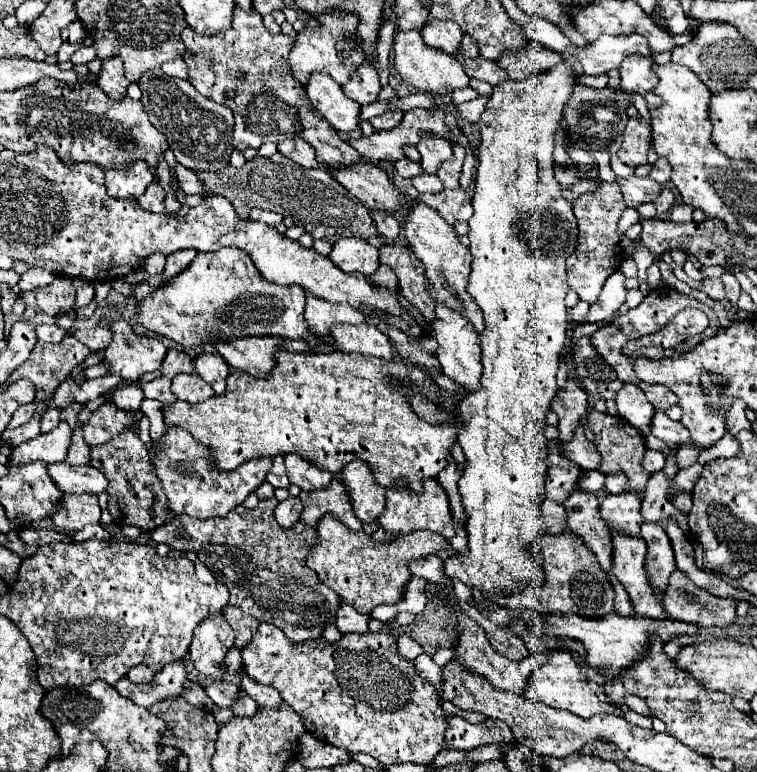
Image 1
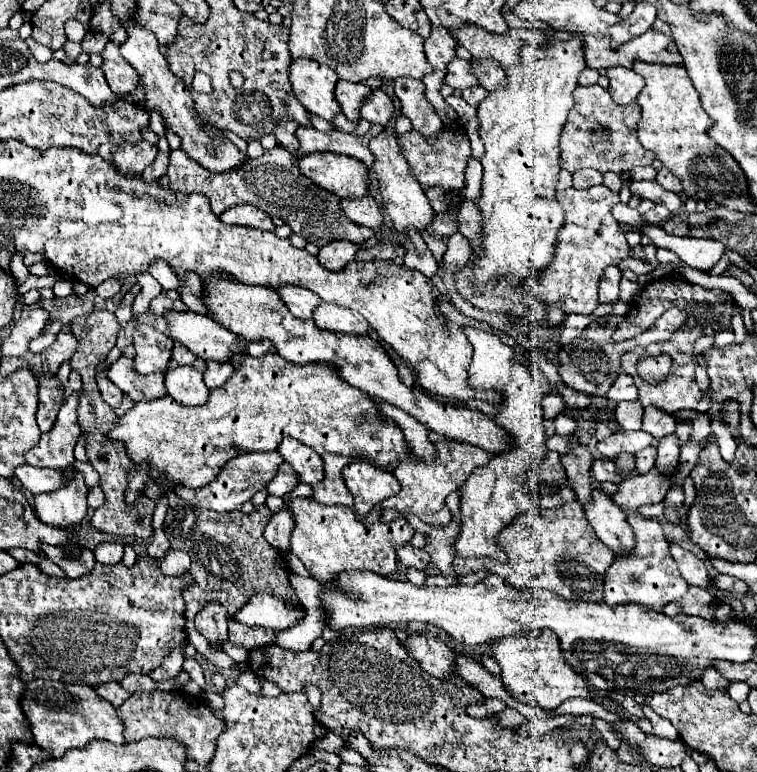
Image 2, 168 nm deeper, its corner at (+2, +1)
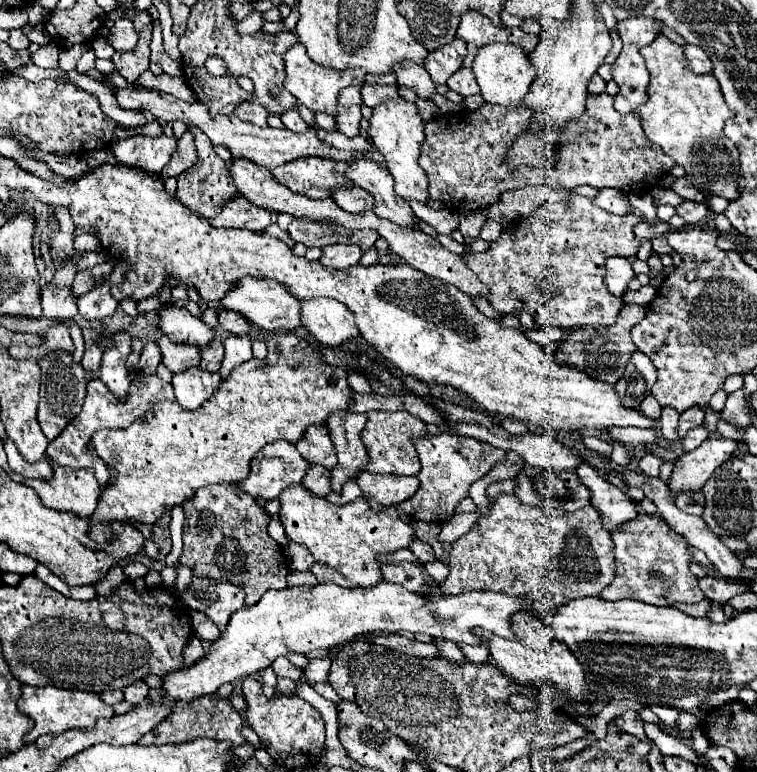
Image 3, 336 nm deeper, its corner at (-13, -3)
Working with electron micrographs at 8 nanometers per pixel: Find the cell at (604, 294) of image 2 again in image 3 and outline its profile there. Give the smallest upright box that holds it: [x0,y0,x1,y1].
[604,257,634,297]

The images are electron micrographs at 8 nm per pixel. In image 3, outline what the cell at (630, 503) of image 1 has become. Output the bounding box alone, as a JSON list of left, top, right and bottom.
[668,431,738,495]

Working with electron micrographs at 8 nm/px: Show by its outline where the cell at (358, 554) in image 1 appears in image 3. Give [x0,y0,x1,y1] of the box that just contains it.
[278,485,414,587]

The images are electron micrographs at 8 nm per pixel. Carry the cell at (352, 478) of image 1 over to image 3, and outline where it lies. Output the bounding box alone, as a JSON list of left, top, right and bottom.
[358,471,418,509]

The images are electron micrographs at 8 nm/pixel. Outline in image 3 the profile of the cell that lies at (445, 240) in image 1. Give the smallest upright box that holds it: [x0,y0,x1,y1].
[368,97,428,201]

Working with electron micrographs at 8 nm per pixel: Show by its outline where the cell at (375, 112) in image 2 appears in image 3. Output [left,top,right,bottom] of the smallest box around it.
[362,85,398,107]

